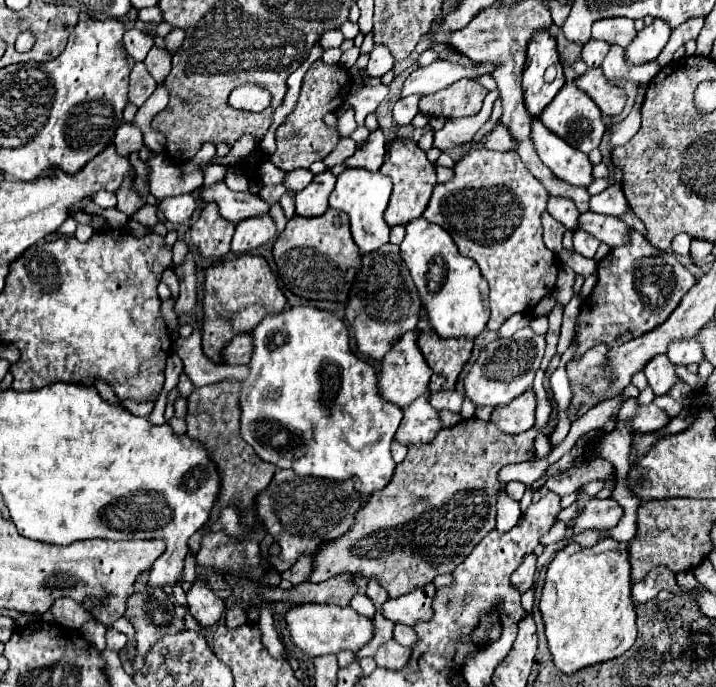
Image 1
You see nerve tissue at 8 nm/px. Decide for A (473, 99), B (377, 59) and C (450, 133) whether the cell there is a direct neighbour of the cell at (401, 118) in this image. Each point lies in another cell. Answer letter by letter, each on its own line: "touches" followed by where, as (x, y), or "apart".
A: touches (418, 103)
B: apart
C: apart

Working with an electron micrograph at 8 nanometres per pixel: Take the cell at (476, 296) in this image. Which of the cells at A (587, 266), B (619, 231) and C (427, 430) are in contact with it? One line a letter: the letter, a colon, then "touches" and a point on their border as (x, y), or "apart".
A: apart
B: apart
C: apart

